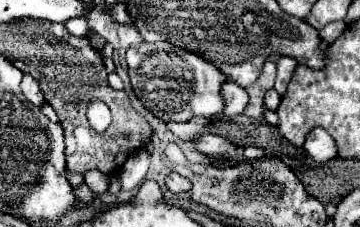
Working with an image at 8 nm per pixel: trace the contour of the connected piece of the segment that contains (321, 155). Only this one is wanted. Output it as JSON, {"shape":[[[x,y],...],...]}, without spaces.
{"shape":[[[313,129],[307,137],[305,151],[315,159],[315,163],[323,165],[329,163],[337,157],[337,145],[335,141],[323,131],[323,129]]]}

